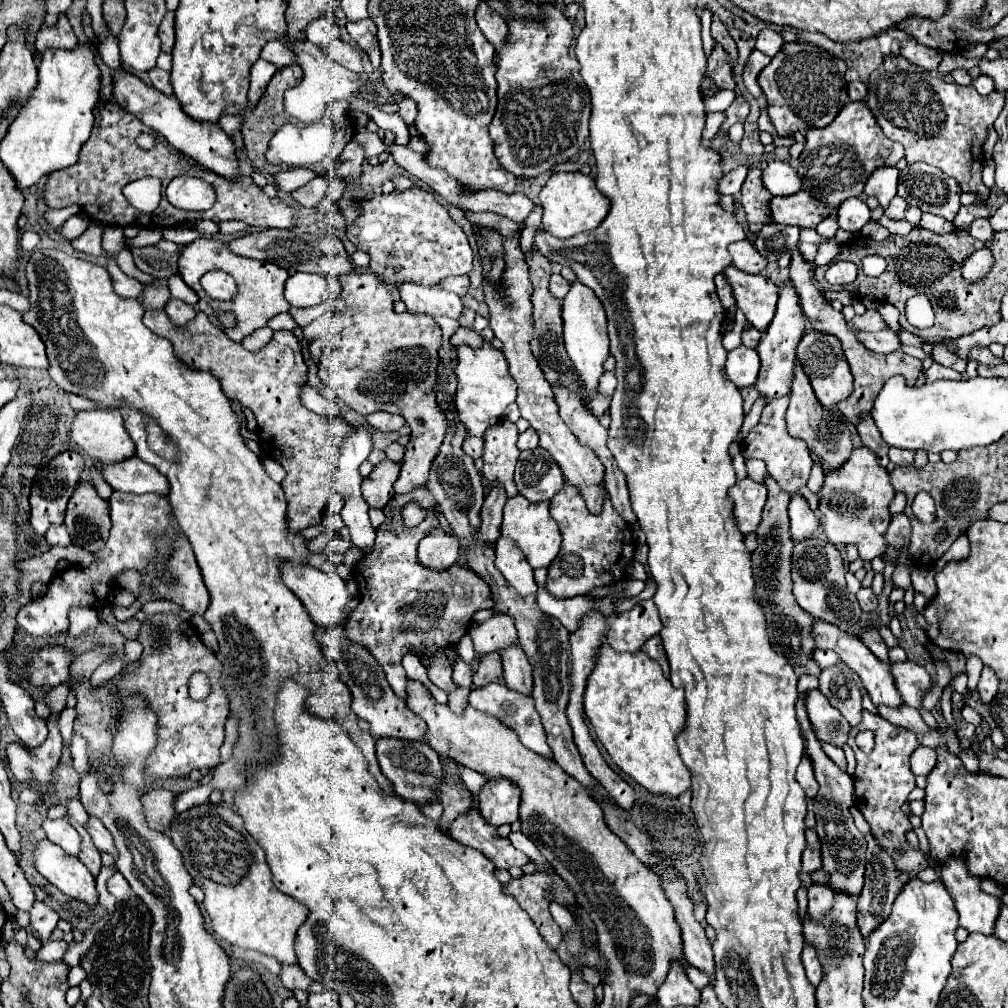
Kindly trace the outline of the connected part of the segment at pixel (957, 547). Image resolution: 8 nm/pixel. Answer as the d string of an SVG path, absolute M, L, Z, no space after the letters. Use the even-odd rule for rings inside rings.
M964 532L953 542L947 552L935 562L934 570L940 572L947 562L967 558L969 556L970 546L966 546L966 542L967 535Z

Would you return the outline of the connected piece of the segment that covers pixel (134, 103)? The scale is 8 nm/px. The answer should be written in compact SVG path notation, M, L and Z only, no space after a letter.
M113 70L113 80L115 80L115 100L119 106L123 106L125 112L131 112L133 116L137 116L143 124L147 124L149 128L159 132L175 150L193 158L203 168L207 168L211 172L219 172L219 176L227 176L229 180L239 176L235 146L233 146L231 138L219 128L219 124L197 122L197 120L189 118L183 112L183 108L175 96L159 94L159 90L155 90L153 86L147 86L133 74L127 74L123 70Z

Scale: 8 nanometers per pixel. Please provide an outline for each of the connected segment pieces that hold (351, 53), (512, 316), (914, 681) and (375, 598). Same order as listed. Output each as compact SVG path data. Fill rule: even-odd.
M335 40L335 42L331 44L331 48L325 50L325 54L327 54L333 62L345 66L345 68L351 70L351 72L357 72L357 74L359 74L359 72L365 72L359 52L357 52L353 46L345 44L343 40Z
M475 232L475 236L477 236L477 246L479 246L479 258L483 264L483 288L485 288L485 302L489 306L489 326L491 326L495 338L499 338L503 342L501 350L509 362L509 374L517 382L517 392L519 392L517 406L521 410L521 418L525 418L529 422L529 426L539 434L541 448L545 448L555 458L555 462L561 466L561 470L565 474L565 480L569 484L573 484L575 488L579 488L579 494L583 496L587 510L591 510L593 514L599 514L603 508L603 498L607 496L607 490L601 488L603 486L603 464L599 458L595 458L595 452L591 452L591 448L583 448L583 444L579 444L579 440L575 440L575 434L559 418L559 406L555 404L553 390L551 390L549 382L545 380L535 356L531 354L529 342L531 342L531 328L533 328L533 320L531 320L533 288L531 288L525 256L519 250L519 236L509 236L503 240L505 270L503 270L503 280L499 280L497 286L493 286L491 278L489 278L491 256L487 256L485 242L479 232Z
M907 660L907 662L895 662L895 664L891 664L891 672L895 676L897 690L903 696L903 702L911 704L911 708L917 708L921 712L923 720L929 724L929 728L935 728L933 714L925 712L923 706L921 706L923 692L927 692L927 688L933 688L931 676L925 672L925 668Z
M421 487L407 494L395 494L385 506L385 521L377 530L375 550L365 554L353 568L353 578L357 580L361 602L351 612L345 628L353 642L365 646L377 658L393 692L403 700L407 698L405 688L409 682L401 664L403 654L417 654L417 650L425 648L435 650L455 646L461 636L467 634L471 624L471 610L493 606L489 586L479 576L475 576L471 568L455 564L445 572L433 572L419 564L418 544L427 531L439 527L439 520L428 513L419 526L405 528L399 518L399 510L411 499L416 499L426 510L436 505L427 488ZM391 526L395 526L395 530Z

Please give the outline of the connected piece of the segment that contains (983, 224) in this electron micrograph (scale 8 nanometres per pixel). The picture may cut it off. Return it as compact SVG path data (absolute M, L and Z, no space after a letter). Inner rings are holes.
M977 218L973 224L971 224L971 230L969 230L969 234L973 236L973 238L977 238L977 240L981 240L981 242L991 242L993 240L993 228L991 228L991 224L989 224L989 220L985 220L985 218Z

